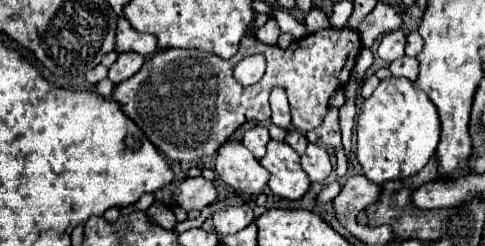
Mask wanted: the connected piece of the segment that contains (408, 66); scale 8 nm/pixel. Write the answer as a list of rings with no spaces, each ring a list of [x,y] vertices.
[[[403,56],[401,60],[395,60],[389,64],[389,72],[391,76],[403,76],[411,82],[417,80],[417,72],[419,72],[419,64],[415,58],[409,58],[409,56]]]

